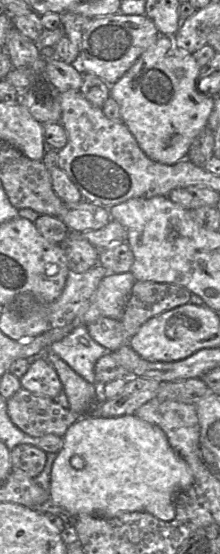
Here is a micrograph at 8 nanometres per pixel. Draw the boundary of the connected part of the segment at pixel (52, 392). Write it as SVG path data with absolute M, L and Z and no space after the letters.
M43 356L31 359L27 371L19 378L19 380L22 388L49 398L54 398L63 389L55 369Z

